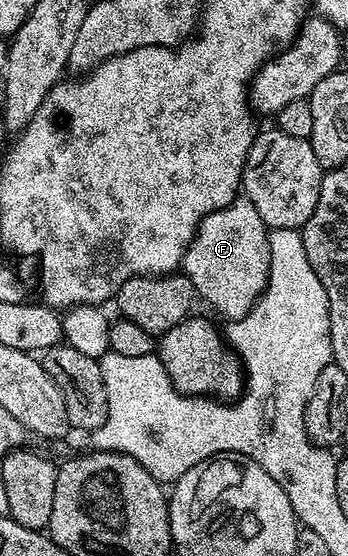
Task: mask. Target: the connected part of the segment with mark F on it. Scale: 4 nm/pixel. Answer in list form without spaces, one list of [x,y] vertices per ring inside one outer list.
[[[238,195],[226,207],[204,217],[196,238],[186,251],[182,272],[194,283],[196,297],[209,301],[227,319],[246,316],[257,297],[268,287],[270,243],[268,224],[258,215],[254,203]]]

